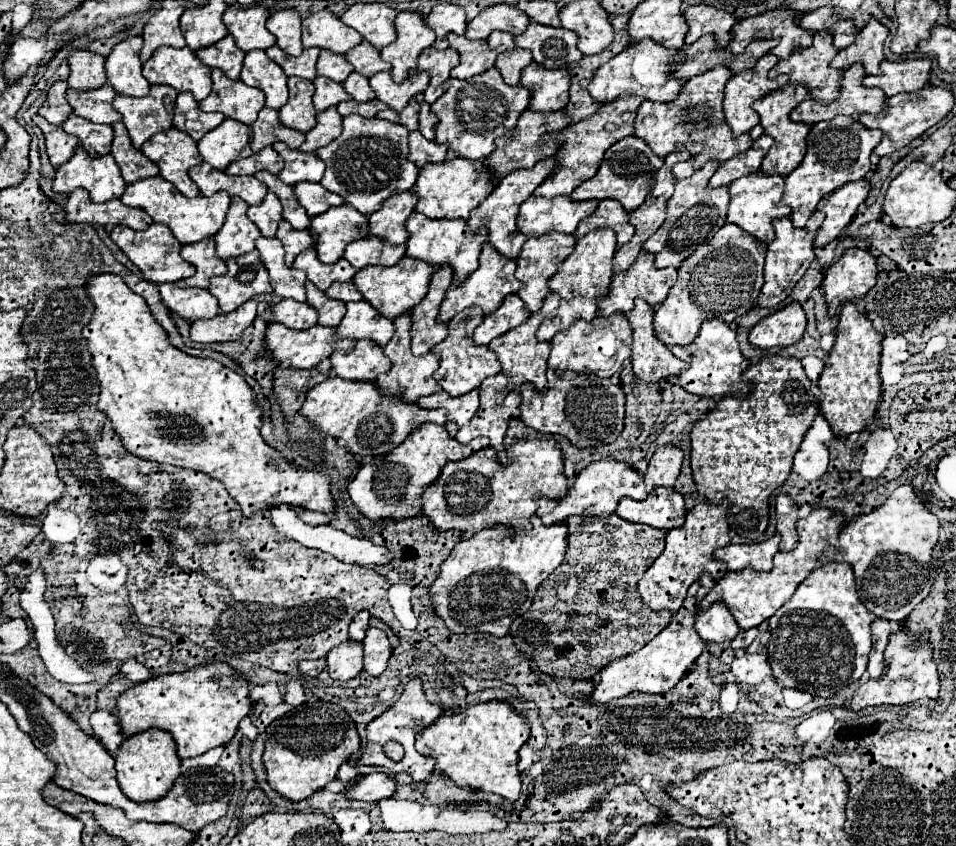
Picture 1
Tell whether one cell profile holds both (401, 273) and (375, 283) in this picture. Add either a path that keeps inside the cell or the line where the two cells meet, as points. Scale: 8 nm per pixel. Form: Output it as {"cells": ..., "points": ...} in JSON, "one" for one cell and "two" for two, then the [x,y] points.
{"cells":"one","points":[[389,278]]}

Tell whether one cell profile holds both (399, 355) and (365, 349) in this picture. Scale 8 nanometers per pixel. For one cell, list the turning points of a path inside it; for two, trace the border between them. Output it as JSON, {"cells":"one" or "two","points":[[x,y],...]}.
{"cells":"two","points":[[375,383],[379,375],[388,372],[388,370],[390,370],[391,368],[390,359],[387,356],[384,356],[383,347]]}

